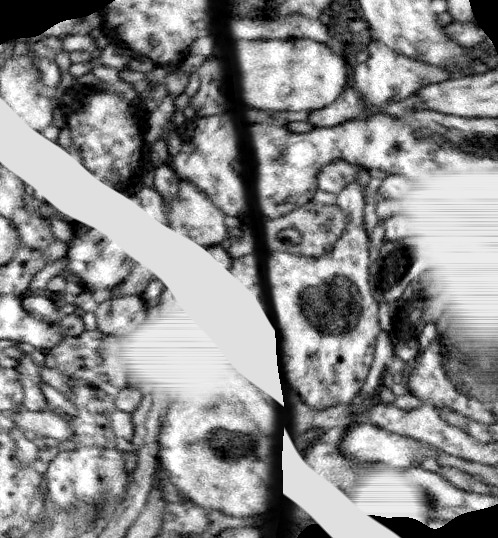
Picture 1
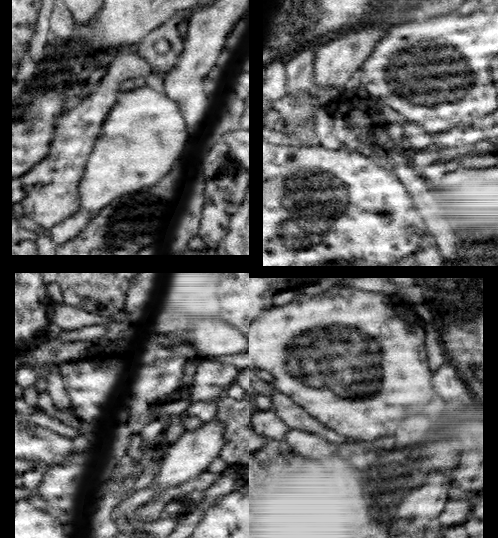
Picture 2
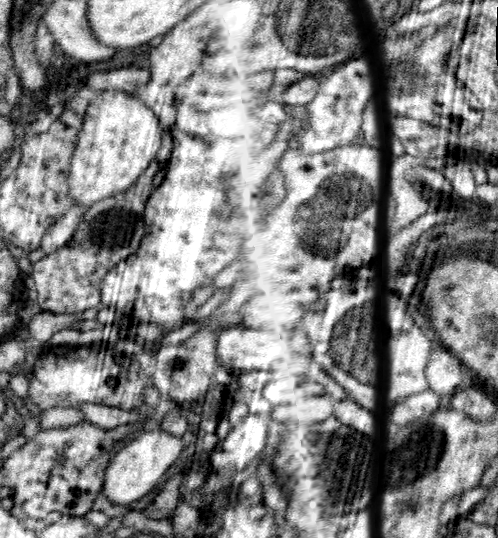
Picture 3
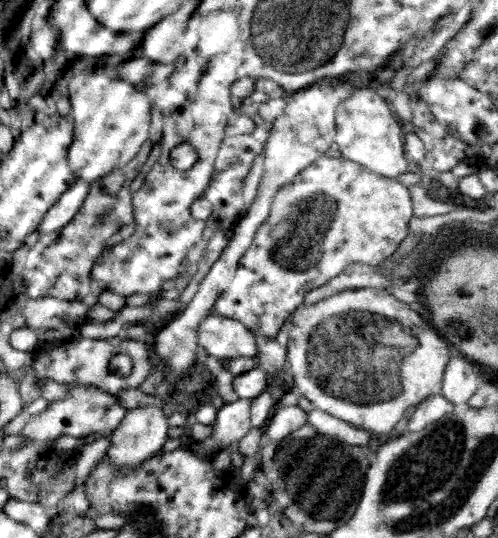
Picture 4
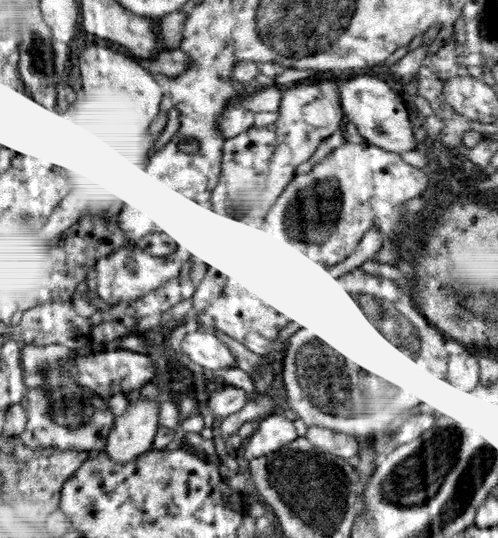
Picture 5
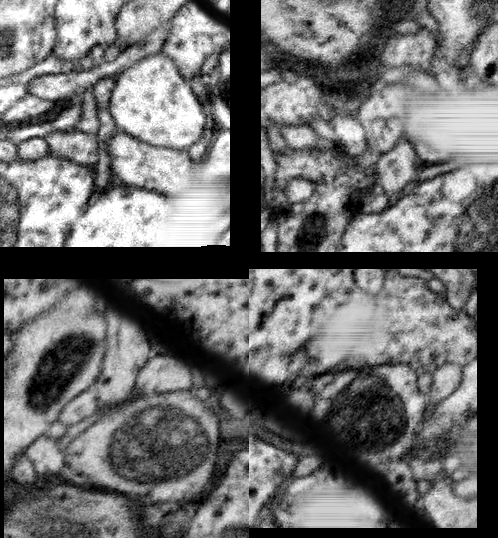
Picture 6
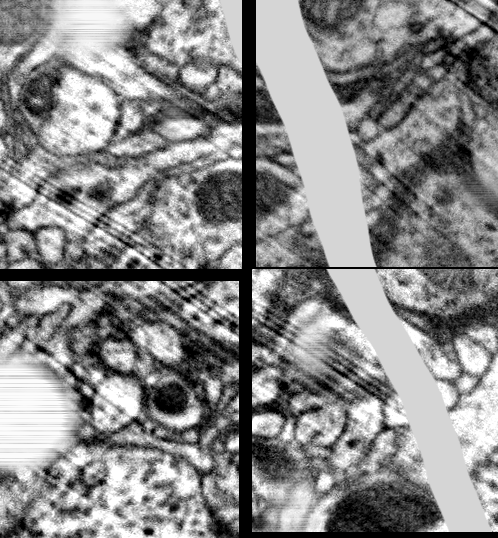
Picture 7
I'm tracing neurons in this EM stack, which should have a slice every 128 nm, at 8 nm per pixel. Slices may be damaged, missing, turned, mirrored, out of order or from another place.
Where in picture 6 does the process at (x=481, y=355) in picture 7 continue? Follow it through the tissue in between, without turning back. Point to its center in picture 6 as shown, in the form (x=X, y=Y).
(x=44, y=452)

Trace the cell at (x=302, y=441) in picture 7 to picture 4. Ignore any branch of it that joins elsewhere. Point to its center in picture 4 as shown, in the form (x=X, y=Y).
(x=321, y=422)

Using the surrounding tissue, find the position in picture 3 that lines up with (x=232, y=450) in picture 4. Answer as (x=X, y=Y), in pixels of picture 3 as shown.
(x=251, y=458)

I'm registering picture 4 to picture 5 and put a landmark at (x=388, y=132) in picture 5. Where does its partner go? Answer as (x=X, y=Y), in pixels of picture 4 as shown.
(x=376, y=152)

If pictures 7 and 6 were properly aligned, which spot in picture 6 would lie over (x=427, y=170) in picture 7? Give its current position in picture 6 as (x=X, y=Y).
(x=374, y=83)

